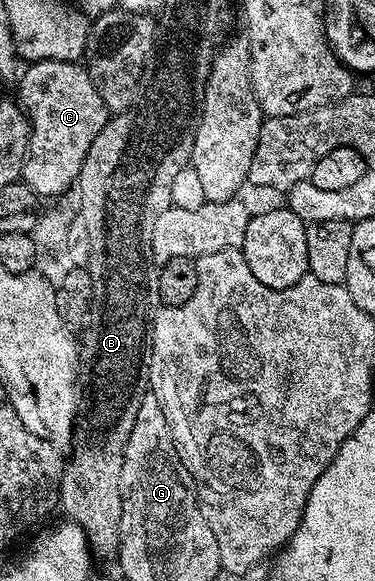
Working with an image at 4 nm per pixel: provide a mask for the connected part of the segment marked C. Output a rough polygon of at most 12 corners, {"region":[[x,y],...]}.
{"region":[[24,66],[21,180],[38,198],[76,182],[109,122],[88,68]]}

